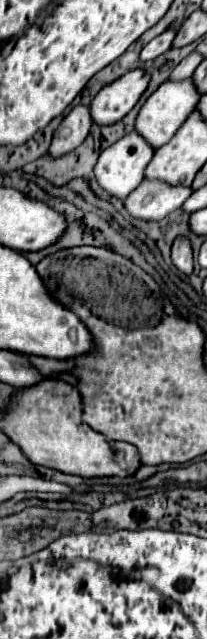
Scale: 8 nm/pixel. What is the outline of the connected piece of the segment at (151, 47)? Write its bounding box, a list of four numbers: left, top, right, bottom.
[140,29,176,61]

